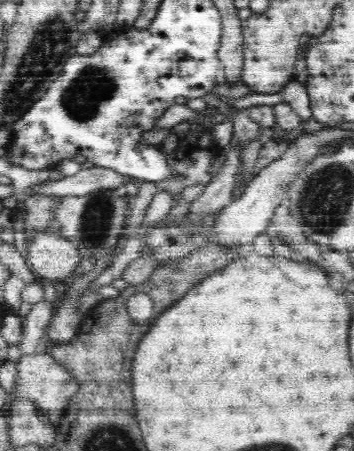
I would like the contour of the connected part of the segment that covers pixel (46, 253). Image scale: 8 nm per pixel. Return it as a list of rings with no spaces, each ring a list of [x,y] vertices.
[[[52,230],[29,238],[24,255],[31,269],[49,282],[71,280],[71,273],[82,260],[82,257],[79,256],[77,245]]]

